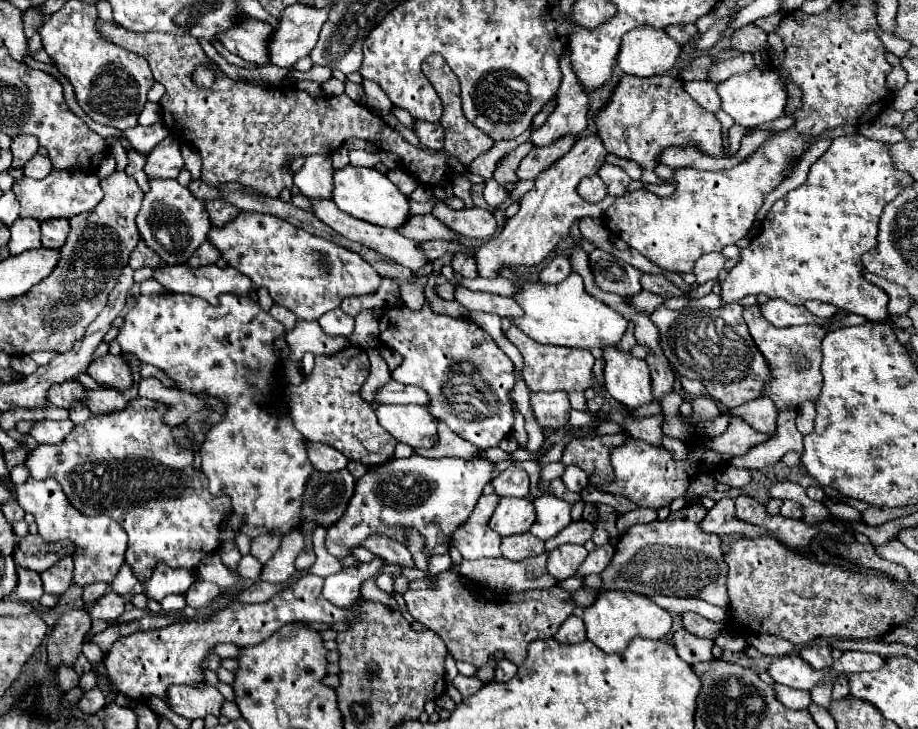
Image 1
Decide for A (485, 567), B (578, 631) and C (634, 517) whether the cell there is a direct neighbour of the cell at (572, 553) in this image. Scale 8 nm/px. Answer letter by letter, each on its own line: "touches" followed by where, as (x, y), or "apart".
A: touches (547, 571)
B: apart
C: apart

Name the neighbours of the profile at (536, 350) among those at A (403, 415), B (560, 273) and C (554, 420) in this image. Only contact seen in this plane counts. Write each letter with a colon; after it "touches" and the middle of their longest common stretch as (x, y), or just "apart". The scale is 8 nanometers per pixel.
A: apart
B: apart
C: touches (555, 390)

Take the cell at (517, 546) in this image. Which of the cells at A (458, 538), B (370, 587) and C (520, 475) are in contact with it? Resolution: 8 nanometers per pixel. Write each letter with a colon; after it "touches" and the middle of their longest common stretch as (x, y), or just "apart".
A: touches (500, 546)
B: apart
C: apart

